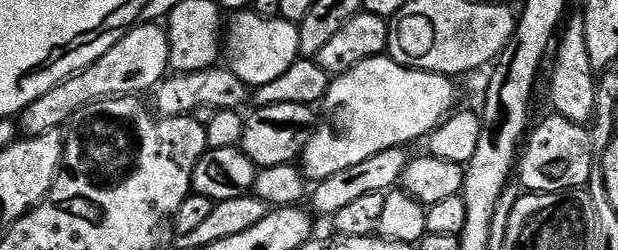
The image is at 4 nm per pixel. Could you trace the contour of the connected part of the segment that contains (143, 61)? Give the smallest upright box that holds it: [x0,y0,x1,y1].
[17,21,171,136]

